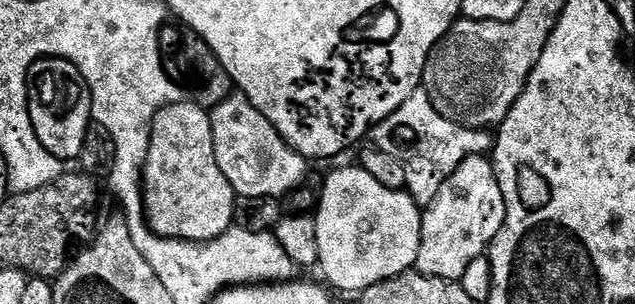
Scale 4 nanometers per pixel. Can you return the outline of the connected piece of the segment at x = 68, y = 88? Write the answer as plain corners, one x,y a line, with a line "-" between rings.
48,57
39,59
27,74
31,127
41,145
56,160
78,160
89,143
87,130
93,127
91,118
91,90
78,69
67,59

